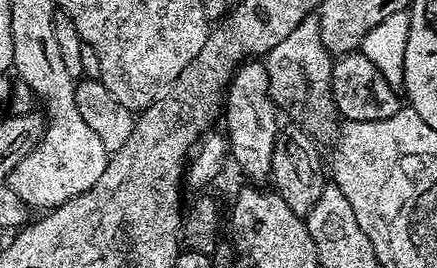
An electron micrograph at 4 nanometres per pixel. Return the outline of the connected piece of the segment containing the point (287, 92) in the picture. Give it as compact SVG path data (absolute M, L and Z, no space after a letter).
M311 16L296 24L296 28L288 36L284 36L280 44L276 44L276 48L264 55L264 61L270 81L270 95L279 111L290 110L294 117L291 119L295 123L326 133L333 126L334 118L336 119L334 99L330 97L335 59L324 48L324 40L320 40L317 17Z

